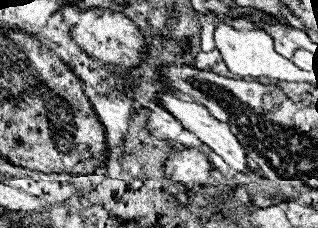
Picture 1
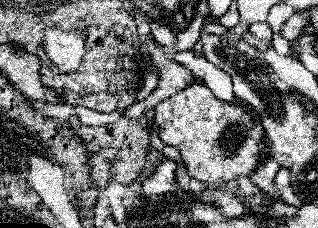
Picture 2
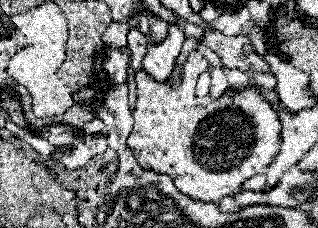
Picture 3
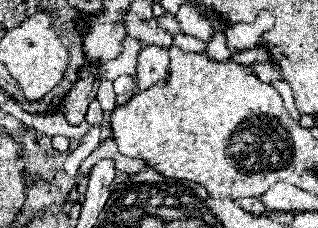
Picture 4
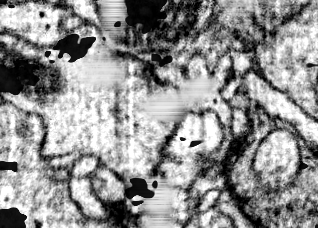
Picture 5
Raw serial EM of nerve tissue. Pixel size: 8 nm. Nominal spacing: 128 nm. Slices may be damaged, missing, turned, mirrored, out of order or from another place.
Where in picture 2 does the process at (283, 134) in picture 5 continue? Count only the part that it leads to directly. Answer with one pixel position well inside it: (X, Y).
(65, 49)

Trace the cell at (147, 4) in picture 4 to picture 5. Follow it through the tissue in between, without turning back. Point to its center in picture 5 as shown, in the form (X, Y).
(176, 206)

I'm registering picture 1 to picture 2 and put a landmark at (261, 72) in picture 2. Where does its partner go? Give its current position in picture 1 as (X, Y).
(213, 86)

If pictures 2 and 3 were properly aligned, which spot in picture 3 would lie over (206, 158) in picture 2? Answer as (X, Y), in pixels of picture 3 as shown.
(183, 170)

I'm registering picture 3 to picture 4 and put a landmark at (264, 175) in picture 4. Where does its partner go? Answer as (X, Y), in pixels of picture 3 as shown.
(245, 167)

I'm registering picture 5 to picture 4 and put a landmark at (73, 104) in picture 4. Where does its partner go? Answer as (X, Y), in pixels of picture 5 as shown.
(232, 131)

